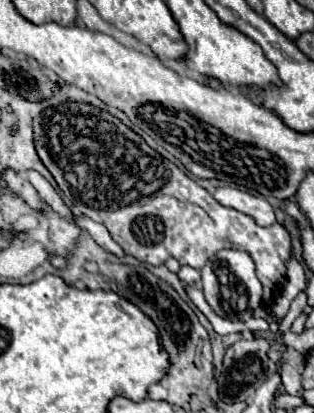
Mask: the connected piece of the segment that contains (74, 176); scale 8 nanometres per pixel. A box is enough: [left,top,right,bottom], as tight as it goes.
[33,100,291,306]

